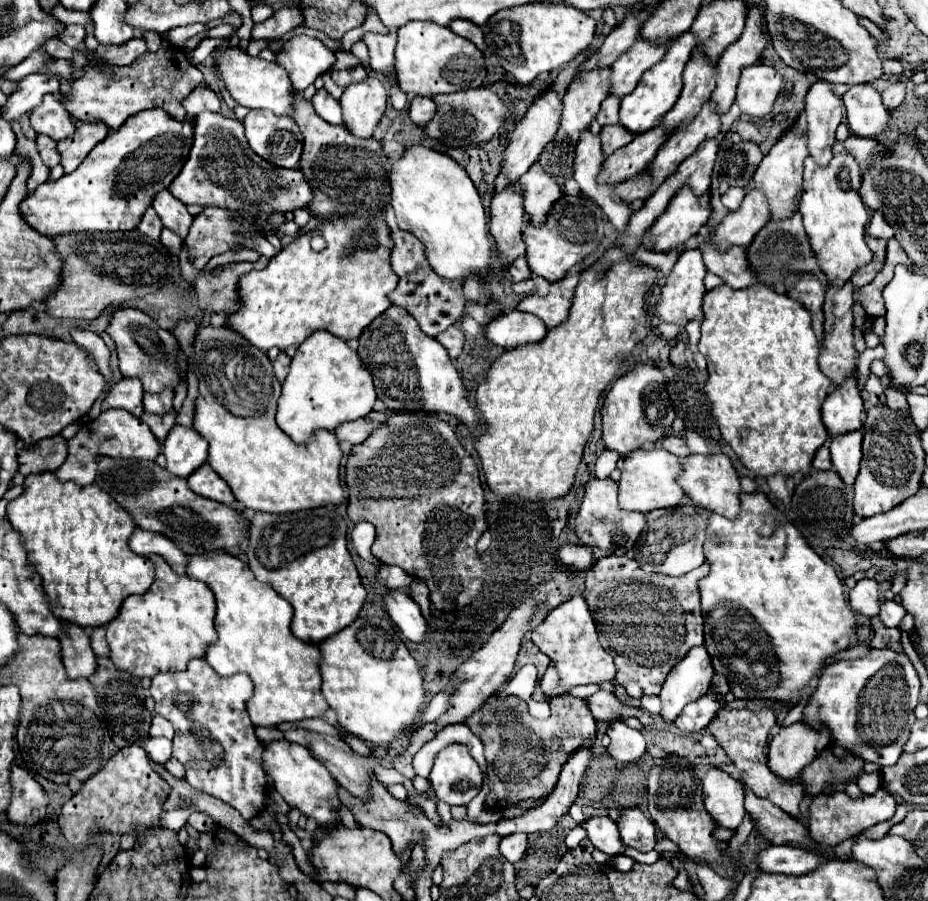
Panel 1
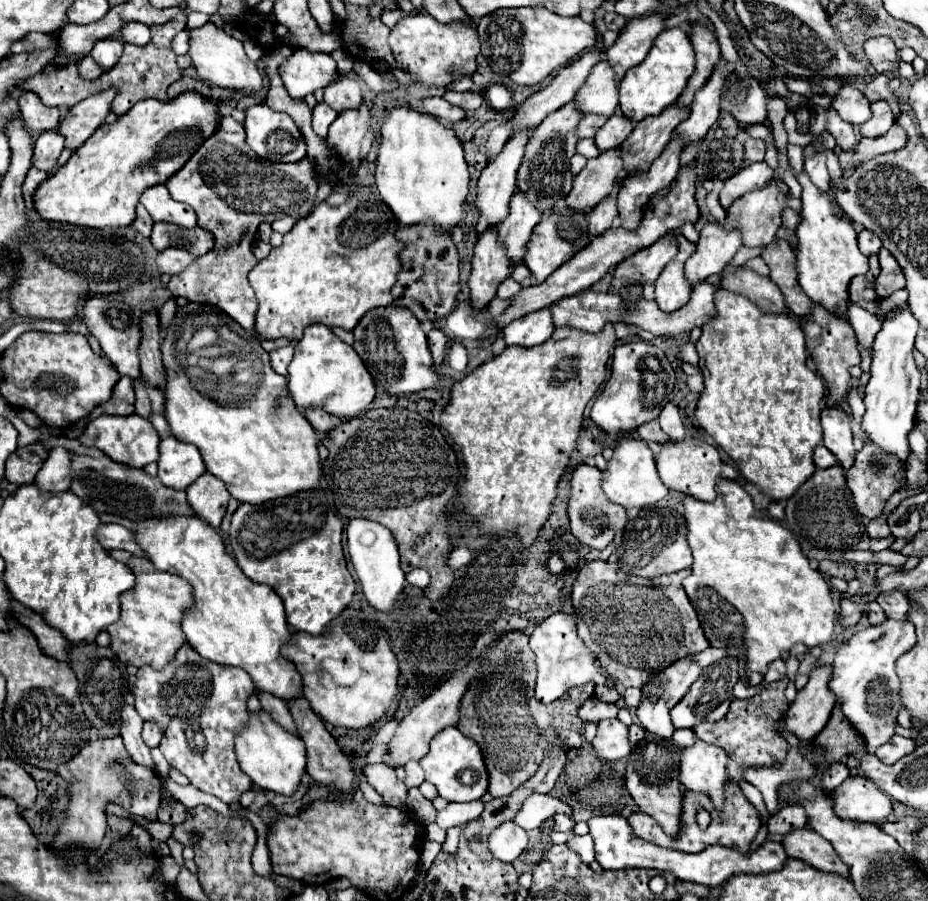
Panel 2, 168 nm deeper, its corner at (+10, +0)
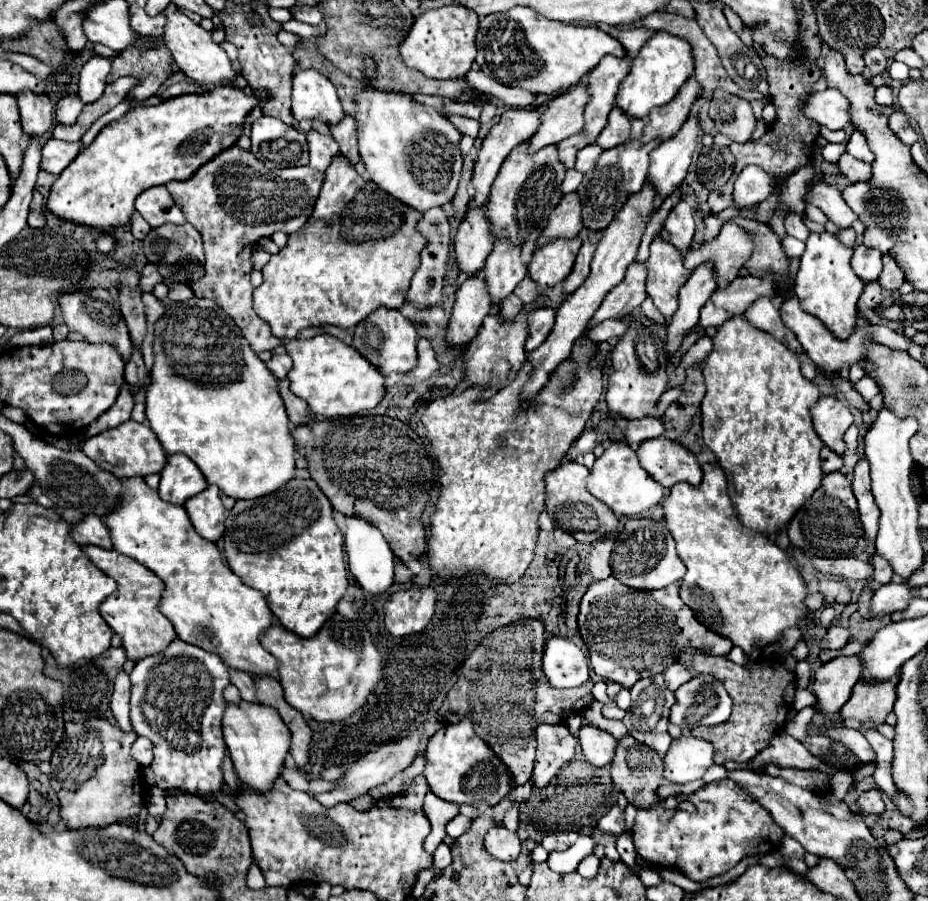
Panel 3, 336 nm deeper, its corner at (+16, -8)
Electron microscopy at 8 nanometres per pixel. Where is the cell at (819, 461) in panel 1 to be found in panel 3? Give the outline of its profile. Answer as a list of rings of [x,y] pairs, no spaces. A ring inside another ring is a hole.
[[[822,447],[820,457],[822,457],[822,471],[824,471],[824,473],[840,471],[840,469],[842,469],[842,465],[844,465],[842,457],[840,457],[840,455],[836,455],[836,453],[834,453],[832,449],[828,449],[828,447]]]

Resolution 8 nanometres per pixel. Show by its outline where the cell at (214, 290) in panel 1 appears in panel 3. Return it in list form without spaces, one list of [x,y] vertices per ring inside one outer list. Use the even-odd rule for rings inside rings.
[[[238,145],[222,151],[208,161],[194,177],[186,181],[172,181],[166,185],[176,205],[184,211],[186,221],[192,223],[204,241],[206,275],[192,283],[196,297],[216,301],[240,327],[254,353],[272,351],[280,345],[280,339],[272,335],[268,323],[264,323],[252,309],[252,285],[250,285],[250,257],[260,237],[282,231],[286,235],[304,227],[322,187],[322,175],[312,167],[290,167],[270,171],[250,151],[242,151]]]

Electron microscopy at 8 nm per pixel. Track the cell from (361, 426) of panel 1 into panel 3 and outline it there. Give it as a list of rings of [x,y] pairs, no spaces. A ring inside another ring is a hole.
[[[288,379],[278,381],[278,391],[280,391],[280,397],[282,397],[284,405],[286,405],[286,413],[288,413],[288,419],[292,421],[292,425],[308,423],[308,405],[300,397],[292,395]]]

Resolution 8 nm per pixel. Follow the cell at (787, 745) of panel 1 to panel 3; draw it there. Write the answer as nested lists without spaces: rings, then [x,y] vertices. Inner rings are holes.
[[[860,655],[836,657],[814,673],[812,691],[818,699],[816,709],[834,715],[850,699],[852,687],[860,681]]]

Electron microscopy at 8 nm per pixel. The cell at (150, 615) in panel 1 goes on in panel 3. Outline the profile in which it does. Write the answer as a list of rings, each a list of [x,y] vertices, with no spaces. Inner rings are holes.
[[[82,547],[82,551],[86,551],[86,557],[100,571],[104,571],[118,583],[118,589],[100,605],[100,615],[112,627],[112,631],[122,637],[122,647],[126,649],[128,659],[140,661],[148,655],[164,651],[164,647],[168,647],[170,641],[176,637],[172,623],[158,611],[158,601],[162,597],[164,583],[144,565],[136,563],[132,557],[124,557],[116,551],[108,551],[102,547]]]

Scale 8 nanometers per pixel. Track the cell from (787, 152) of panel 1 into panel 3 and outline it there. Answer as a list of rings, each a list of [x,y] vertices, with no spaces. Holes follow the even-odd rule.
[[[728,221],[714,241],[702,245],[698,251],[690,249],[684,265],[688,267],[688,273],[692,273],[696,265],[710,263],[716,273],[718,289],[724,289],[738,277],[738,271],[750,259],[752,247],[750,235],[742,227]]]

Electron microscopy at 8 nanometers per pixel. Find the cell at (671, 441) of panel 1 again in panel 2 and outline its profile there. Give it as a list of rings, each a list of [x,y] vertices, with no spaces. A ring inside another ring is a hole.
[[[650,421],[650,423],[644,423],[642,429],[638,429],[638,435],[642,441],[646,443],[666,443],[670,437],[660,429],[658,421]]]

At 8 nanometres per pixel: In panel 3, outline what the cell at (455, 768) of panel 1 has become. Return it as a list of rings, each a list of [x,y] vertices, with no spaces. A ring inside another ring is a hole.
[[[462,719],[454,725],[446,725],[436,731],[428,743],[428,763],[424,769],[424,777],[440,799],[462,805],[468,803],[478,809],[488,809],[500,803],[510,795],[512,777],[508,775],[508,767],[500,763],[500,757],[476,735],[470,719]]]

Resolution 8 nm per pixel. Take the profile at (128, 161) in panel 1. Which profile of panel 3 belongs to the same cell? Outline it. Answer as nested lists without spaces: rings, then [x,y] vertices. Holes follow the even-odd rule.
[[[232,85],[232,87],[216,87],[216,89],[206,91],[206,93],[180,95],[180,97],[162,101],[160,105],[154,105],[154,107],[142,107],[142,105],[138,105],[138,107],[130,109],[128,113],[124,113],[120,119],[108,123],[108,125],[98,133],[98,137],[92,141],[92,145],[86,147],[86,149],[64,169],[64,173],[58,177],[58,181],[56,181],[54,187],[52,187],[52,193],[50,193],[50,197],[48,197],[48,209],[50,209],[56,217],[60,217],[60,219],[74,221],[74,223],[88,225],[88,227],[96,227],[96,229],[100,229],[100,231],[124,227],[124,225],[130,221],[132,213],[134,213],[134,201],[136,201],[136,197],[138,197],[142,191],[146,191],[146,189],[150,189],[150,187],[156,187],[156,185],[166,185],[168,181],[174,181],[174,179],[184,181],[184,179],[192,177],[204,163],[208,163],[208,159],[212,159],[212,155],[218,155],[218,151],[226,151],[228,147],[232,147],[232,143],[236,143],[236,141],[240,139],[242,129],[244,129],[244,119],[246,119],[246,115],[248,115],[254,107],[260,107],[260,105],[262,105],[264,101],[268,101],[268,99],[270,99],[270,95],[268,95],[266,91],[264,91],[264,93],[246,95],[242,89],[238,89],[238,87]]]

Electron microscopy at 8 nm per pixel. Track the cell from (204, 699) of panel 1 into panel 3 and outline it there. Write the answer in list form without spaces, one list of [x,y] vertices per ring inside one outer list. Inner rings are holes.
[[[176,637],[162,653],[144,657],[136,663],[130,673],[132,681],[132,697],[130,697],[130,721],[138,735],[144,735],[154,745],[154,761],[152,771],[156,779],[156,787],[162,791],[182,789],[188,793],[216,793],[222,787],[222,759],[224,759],[224,737],[222,737],[222,715],[226,709],[226,701],[222,697],[224,687],[230,683],[228,667],[222,663],[218,655],[212,655],[196,645],[184,643]]]

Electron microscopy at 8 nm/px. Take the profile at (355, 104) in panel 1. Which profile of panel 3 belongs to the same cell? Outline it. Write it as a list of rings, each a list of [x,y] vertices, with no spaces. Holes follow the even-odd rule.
[[[342,155],[336,157],[324,175],[320,197],[308,223],[298,233],[292,233],[288,245],[266,263],[262,273],[264,283],[254,289],[254,311],[272,327],[276,337],[294,339],[300,329],[324,323],[354,329],[382,305],[388,309],[400,309],[404,305],[410,279],[420,265],[420,251],[428,245],[428,239],[422,239],[416,231],[422,213],[404,207],[404,203],[380,189],[364,189],[364,185],[366,181],[354,167]]]

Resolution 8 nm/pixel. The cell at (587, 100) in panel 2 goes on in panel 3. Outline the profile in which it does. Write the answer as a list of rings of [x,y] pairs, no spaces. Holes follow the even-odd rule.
[[[580,85],[554,97],[540,117],[540,127],[528,139],[528,151],[558,145],[562,139],[580,133],[584,125],[582,115],[586,101],[588,101],[588,89]]]

